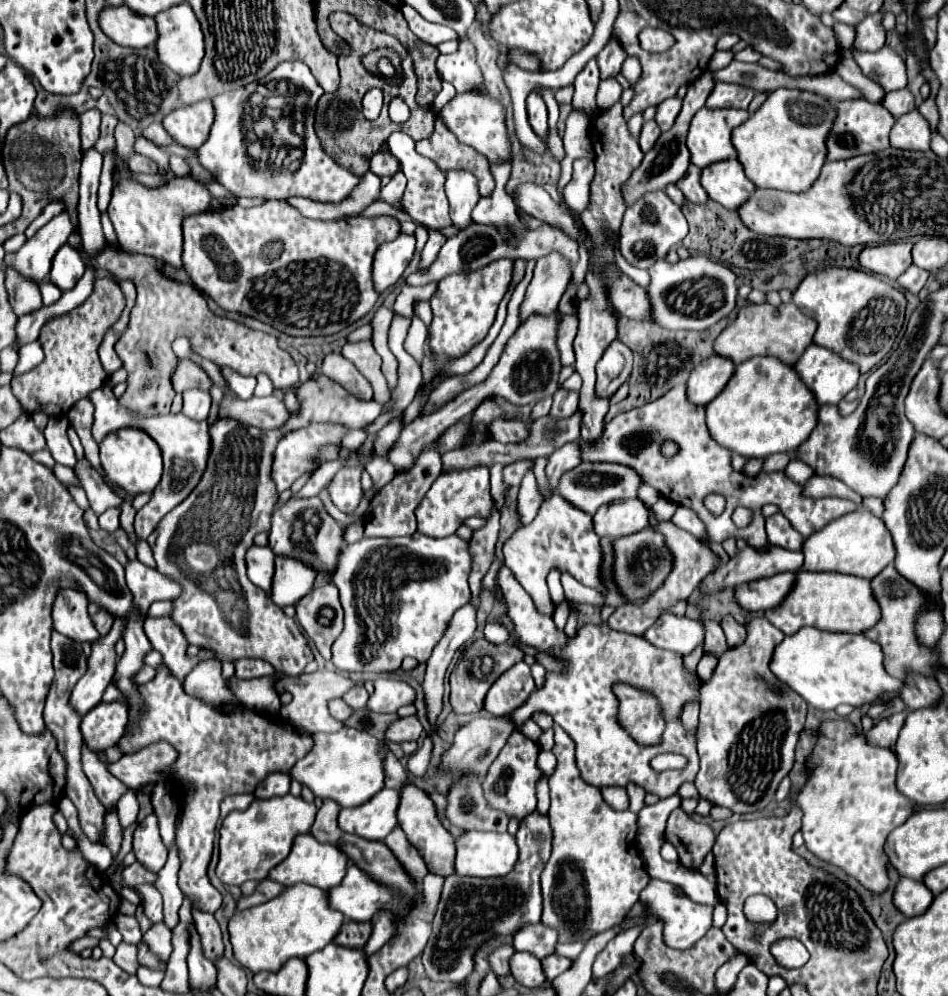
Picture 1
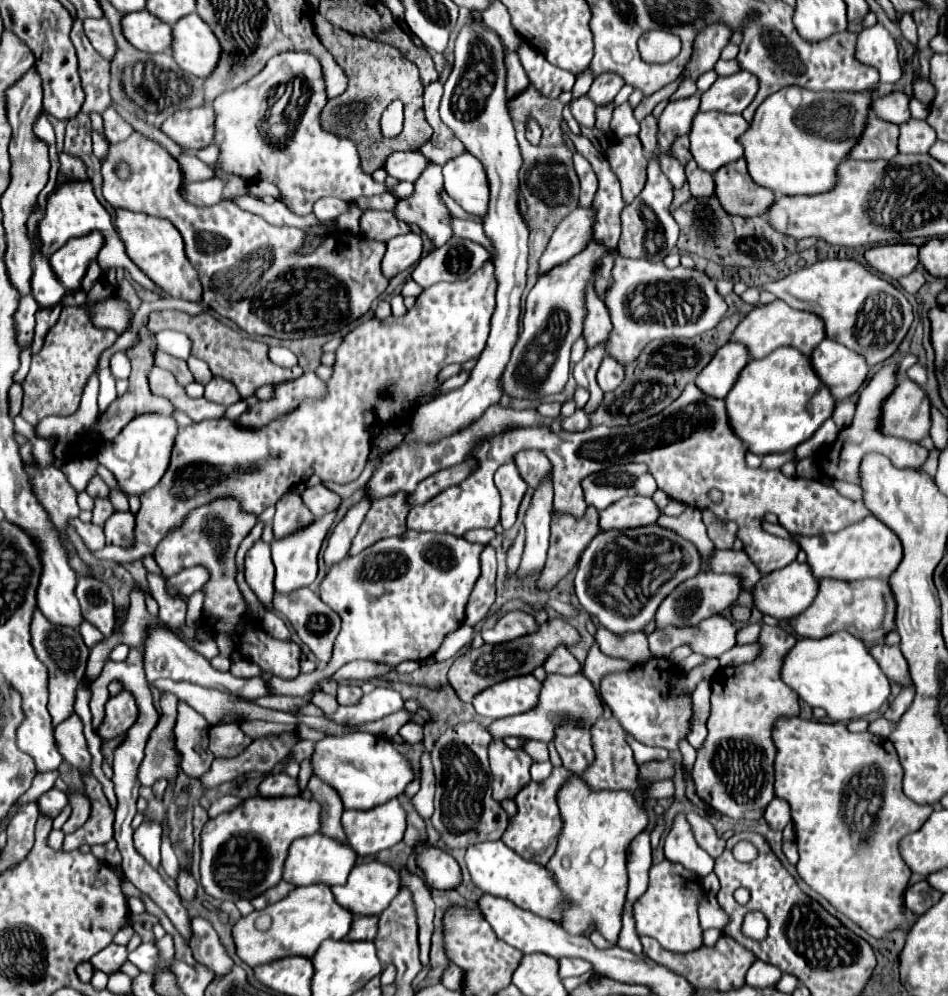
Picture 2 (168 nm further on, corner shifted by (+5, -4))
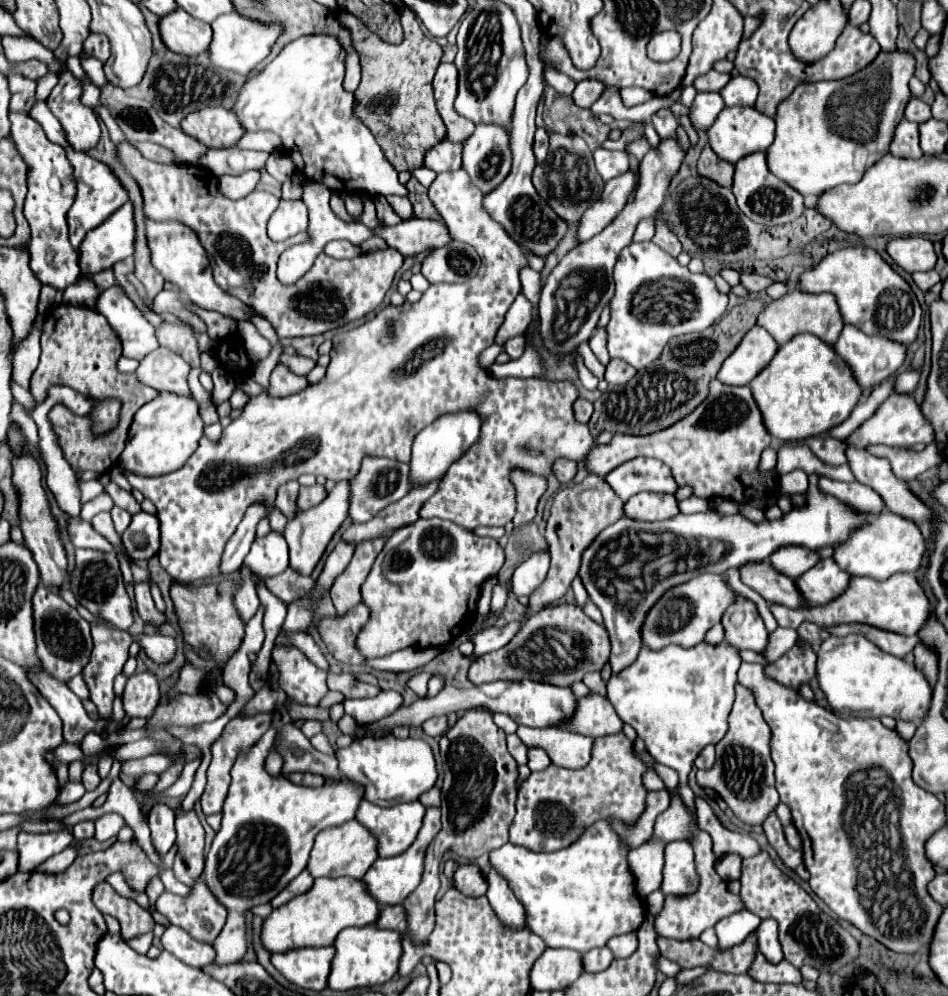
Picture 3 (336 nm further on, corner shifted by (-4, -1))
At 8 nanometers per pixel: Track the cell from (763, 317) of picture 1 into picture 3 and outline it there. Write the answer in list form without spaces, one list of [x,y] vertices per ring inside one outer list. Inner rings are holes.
[[[800,290],[788,292],[786,296],[782,296],[778,300],[772,300],[760,312],[756,324],[764,326],[770,332],[770,336],[778,342],[778,346],[786,344],[790,338],[794,338],[796,334],[802,334],[802,332],[814,334],[822,342],[832,346],[838,340],[838,336],[840,336],[840,332],[844,328],[844,322],[842,322],[836,298],[832,294],[806,294],[806,292],[800,292]]]

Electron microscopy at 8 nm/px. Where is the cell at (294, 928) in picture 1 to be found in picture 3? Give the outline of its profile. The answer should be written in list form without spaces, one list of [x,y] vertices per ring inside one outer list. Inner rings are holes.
[[[316,878],[314,886],[272,910],[262,924],[260,940],[268,952],[288,952],[294,948],[322,948],[332,946],[336,934],[346,926],[368,926],[378,918],[378,906],[364,894],[364,886],[354,878]]]

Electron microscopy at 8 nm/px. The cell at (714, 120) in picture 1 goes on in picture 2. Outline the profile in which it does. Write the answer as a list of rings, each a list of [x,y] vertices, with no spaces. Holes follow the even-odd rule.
[[[699,111],[693,129],[689,133],[691,137],[691,153],[697,165],[709,173],[715,173],[719,167],[733,163],[743,157],[743,147],[739,145],[739,137],[749,129],[749,123],[743,119],[743,115],[729,115],[729,113],[719,113],[719,111],[709,111],[703,113]]]

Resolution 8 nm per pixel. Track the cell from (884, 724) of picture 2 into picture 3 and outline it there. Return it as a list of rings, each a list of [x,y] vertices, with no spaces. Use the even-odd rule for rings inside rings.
[[[896,720],[896,732],[898,732],[904,740],[910,740],[912,734],[916,732],[916,724],[914,724],[914,722],[908,722],[908,720]]]

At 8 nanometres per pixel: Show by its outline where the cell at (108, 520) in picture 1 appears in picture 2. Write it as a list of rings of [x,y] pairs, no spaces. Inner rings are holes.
[[[115,511],[103,527],[107,535],[107,543],[117,547],[133,547],[135,543],[133,529],[135,529],[135,515],[131,511],[125,511],[125,513]]]

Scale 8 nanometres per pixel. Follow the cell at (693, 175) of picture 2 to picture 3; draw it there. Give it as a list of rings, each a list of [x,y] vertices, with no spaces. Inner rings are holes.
[[[706,146],[698,158],[698,174],[704,178],[714,180],[720,186],[730,188],[732,186],[732,176],[734,176],[734,166],[720,160],[710,146]]]

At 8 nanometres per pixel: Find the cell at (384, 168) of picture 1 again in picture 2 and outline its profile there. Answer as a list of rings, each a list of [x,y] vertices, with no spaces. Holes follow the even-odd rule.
[[[411,151],[411,153],[393,153],[387,159],[385,169],[391,177],[413,183],[415,177],[419,177],[419,173],[423,173],[423,165],[427,165],[427,159],[419,151]]]

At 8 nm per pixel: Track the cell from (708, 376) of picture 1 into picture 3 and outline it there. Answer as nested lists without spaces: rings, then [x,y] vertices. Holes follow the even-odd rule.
[[[754,326],[724,360],[716,378],[728,386],[744,386],[772,360],[776,350],[774,338],[764,328]]]

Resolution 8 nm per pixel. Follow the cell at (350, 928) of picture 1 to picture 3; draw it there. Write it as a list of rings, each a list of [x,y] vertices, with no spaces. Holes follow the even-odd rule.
[[[382,906],[380,916],[374,926],[404,932],[404,908],[402,906]]]

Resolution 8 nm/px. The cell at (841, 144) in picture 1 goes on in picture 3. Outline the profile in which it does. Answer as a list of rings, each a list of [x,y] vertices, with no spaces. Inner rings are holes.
[[[900,120],[892,142],[890,142],[890,154],[898,156],[898,158],[920,158],[922,150],[918,146],[918,124],[916,122],[908,122],[908,120]]]

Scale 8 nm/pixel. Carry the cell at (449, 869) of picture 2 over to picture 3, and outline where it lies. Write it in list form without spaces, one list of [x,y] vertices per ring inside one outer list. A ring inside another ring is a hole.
[[[470,862],[470,864],[458,866],[458,870],[454,874],[454,888],[466,896],[482,896],[482,894],[486,894],[488,882],[482,876],[480,868],[474,862]]]

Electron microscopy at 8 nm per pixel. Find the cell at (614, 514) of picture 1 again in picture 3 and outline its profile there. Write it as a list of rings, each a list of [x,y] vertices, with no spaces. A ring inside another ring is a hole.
[[[640,492],[632,496],[624,504],[624,514],[634,520],[664,520],[676,516],[678,502],[674,494],[660,494],[660,492]]]

